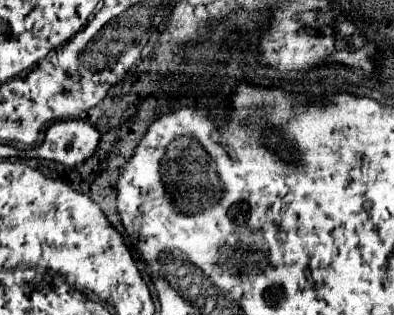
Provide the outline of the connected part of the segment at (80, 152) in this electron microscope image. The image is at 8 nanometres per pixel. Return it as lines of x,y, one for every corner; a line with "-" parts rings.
74,119
72,121
56,121
46,131
42,147
36,149
36,157
46,159
46,161
56,161
66,167
74,167
74,165
80,165
86,159
90,159
94,155
98,143
100,143
100,133
88,121
74,121

